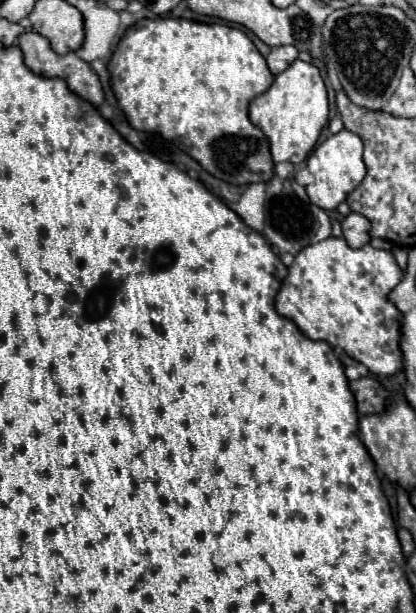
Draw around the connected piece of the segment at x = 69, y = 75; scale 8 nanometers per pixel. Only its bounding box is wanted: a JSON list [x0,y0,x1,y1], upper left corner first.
[18,31,104,107]

